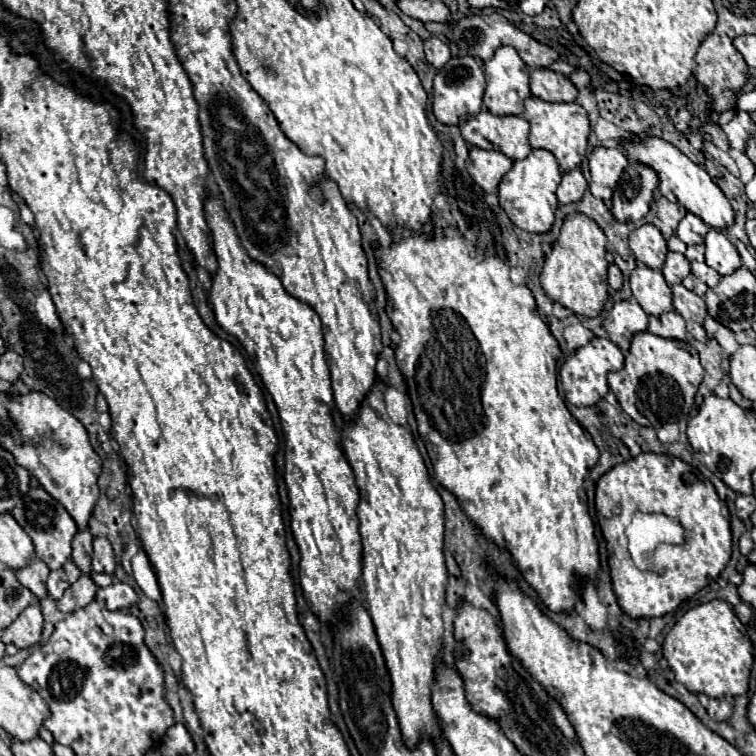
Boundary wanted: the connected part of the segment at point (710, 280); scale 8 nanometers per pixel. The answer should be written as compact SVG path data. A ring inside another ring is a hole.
M693 261L693 263L691 263L691 273L693 273L697 279L701 279L703 283L707 283L709 287L715 287L715 285L721 281L721 275L719 275L715 269L711 269L707 263L697 263L697 261Z

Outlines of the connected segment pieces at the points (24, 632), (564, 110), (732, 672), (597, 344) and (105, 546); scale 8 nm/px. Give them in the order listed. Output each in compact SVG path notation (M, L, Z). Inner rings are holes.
M37 603L29 605L21 615L3 631L3 643L13 643L17 649L27 649L39 643L43 629L43 615Z
M529 97L525 101L523 119L531 125L529 143L533 149L547 149L555 155L557 165L563 173L581 165L587 153L587 139L589 139L589 119L587 111L577 103L547 103L537 97Z
M715 599L689 609L667 633L663 657L675 673L675 681L683 683L691 693L705 693L707 697L723 699L727 695L745 695L749 689L753 645L747 637L745 625L725 601Z
M593 337L589 341L589 345L577 349L575 353L571 353L565 363L559 369L559 377L561 377L561 387L565 391L565 401L569 401L571 405L577 407L589 407L595 405L599 399L603 399L609 393L609 385L607 385L607 373L609 371L619 371L623 367L623 353L621 349L611 343L609 339L599 339Z
M107 537L93 539L93 571L109 575L113 575L115 571L115 555Z

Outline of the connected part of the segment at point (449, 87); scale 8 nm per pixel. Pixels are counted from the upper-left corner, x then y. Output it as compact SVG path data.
M451 57L447 65L435 75L433 81L433 113L443 125L463 125L467 119L475 117L483 107L485 77L481 65L469 57Z

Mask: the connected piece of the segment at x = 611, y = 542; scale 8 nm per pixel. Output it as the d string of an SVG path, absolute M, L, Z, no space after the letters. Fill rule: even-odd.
M641 453L615 465L597 481L595 509L607 541L613 591L617 589L617 601L629 617L651 619L671 613L681 601L717 579L729 563L731 527L727 505L719 499L709 479L701 473L697 479L697 469L677 457ZM681 527L685 545L679 545L683 541Z

